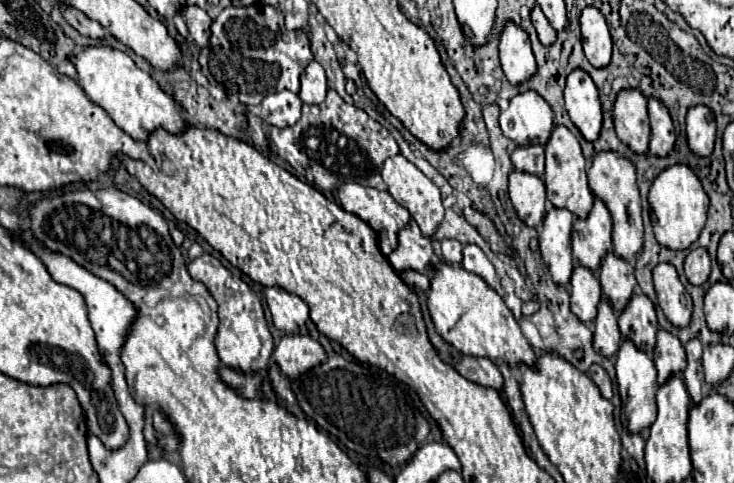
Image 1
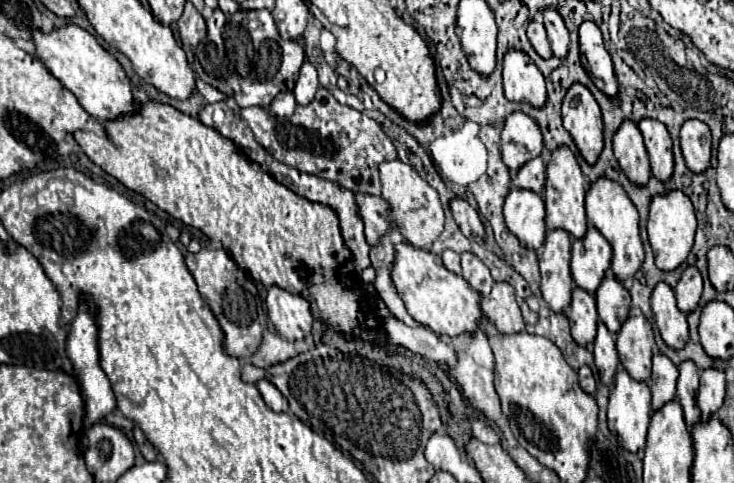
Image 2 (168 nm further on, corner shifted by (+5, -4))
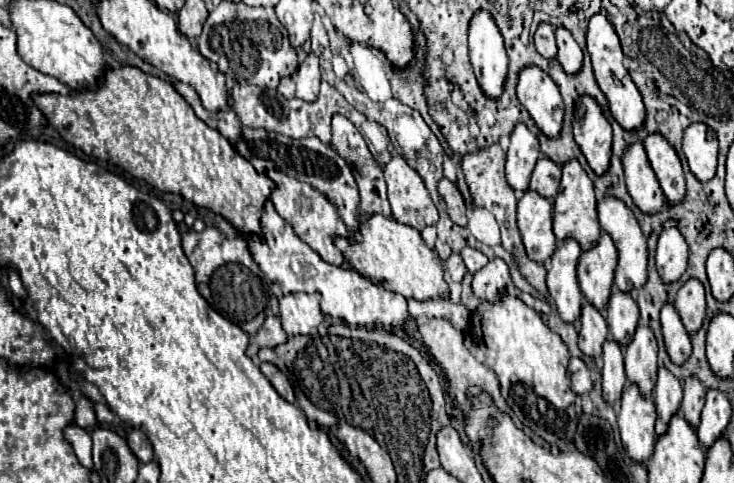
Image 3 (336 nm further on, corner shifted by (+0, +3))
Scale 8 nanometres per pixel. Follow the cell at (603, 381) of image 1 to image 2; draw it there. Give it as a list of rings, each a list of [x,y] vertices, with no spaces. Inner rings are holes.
[[[581,367],[579,369],[579,385],[589,395],[597,393],[597,385],[595,385],[595,379],[593,379],[593,373],[591,373],[589,367]]]

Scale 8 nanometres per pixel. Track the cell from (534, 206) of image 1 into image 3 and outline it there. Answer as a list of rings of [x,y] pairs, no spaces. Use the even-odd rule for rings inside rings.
[[[524,192],[518,200],[518,230],[528,258],[544,264],[556,250],[552,232],[552,202],[536,192]]]

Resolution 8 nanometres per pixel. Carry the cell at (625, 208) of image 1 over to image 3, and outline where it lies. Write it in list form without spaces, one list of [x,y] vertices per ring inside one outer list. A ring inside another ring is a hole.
[[[604,198],[602,202],[598,202],[598,220],[600,220],[602,230],[614,240],[614,244],[618,248],[618,266],[616,266],[616,278],[614,278],[616,288],[622,292],[630,292],[632,288],[644,286],[644,282],[648,280],[648,270],[646,270],[648,250],[646,250],[646,238],[636,222],[632,210],[626,208],[624,202],[618,198]]]

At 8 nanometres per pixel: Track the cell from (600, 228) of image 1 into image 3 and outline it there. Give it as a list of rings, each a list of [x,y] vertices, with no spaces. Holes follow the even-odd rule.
[[[602,234],[596,248],[582,252],[578,262],[578,280],[582,294],[600,312],[606,308],[608,298],[612,294],[616,262],[618,252],[608,234]]]

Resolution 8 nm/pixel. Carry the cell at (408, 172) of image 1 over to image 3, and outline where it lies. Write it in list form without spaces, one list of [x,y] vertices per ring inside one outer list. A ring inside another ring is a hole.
[[[392,156],[390,162],[384,166],[384,178],[386,178],[386,184],[388,184],[388,200],[390,200],[390,206],[392,206],[392,214],[398,222],[402,224],[408,224],[412,228],[418,228],[422,230],[422,220],[426,224],[436,224],[438,222],[438,210],[420,178],[420,174],[416,174],[416,170],[412,170],[406,160],[402,156]]]

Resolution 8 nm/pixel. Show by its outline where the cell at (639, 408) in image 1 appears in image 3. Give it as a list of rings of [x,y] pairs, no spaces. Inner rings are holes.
[[[634,384],[626,386],[622,394],[622,410],[618,416],[620,438],[626,454],[634,460],[644,464],[656,444],[656,406],[650,398],[644,398]]]

